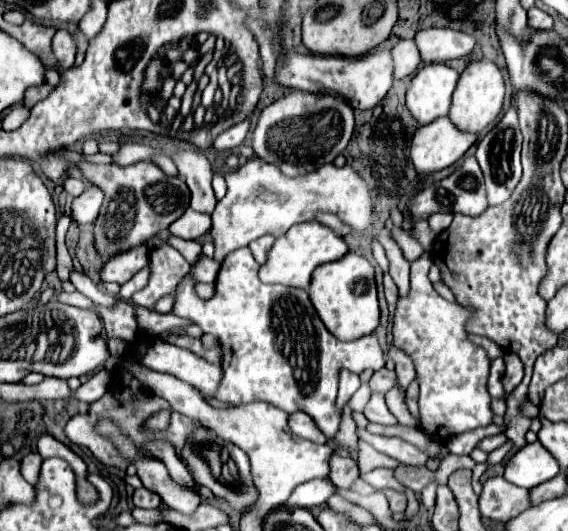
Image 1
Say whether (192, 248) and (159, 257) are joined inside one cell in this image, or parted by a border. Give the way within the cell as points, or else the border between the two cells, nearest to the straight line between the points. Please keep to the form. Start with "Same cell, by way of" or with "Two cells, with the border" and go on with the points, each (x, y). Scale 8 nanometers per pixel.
Two cells, with the border (163, 243), (173, 246), (176, 250), (178, 250), (178, 252), (180, 252), (180, 254), (182, 254), (182, 256), (184, 256), (184, 258), (191, 265)

